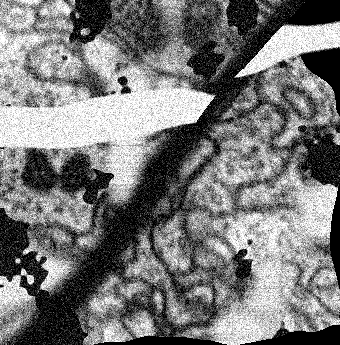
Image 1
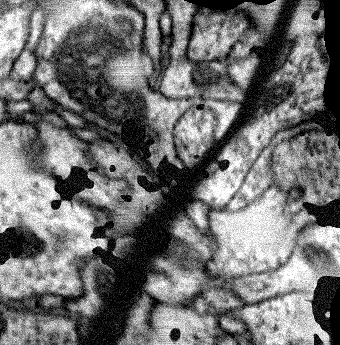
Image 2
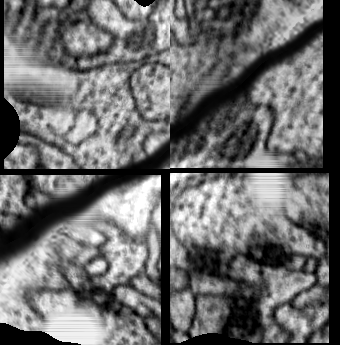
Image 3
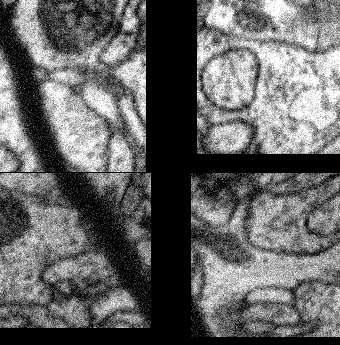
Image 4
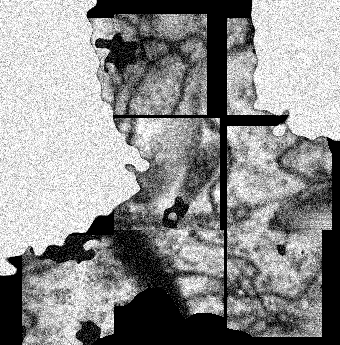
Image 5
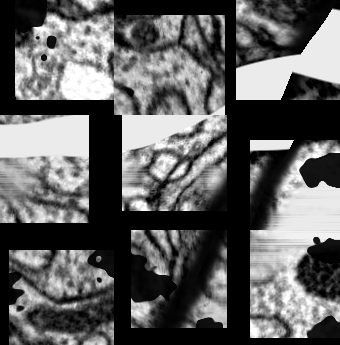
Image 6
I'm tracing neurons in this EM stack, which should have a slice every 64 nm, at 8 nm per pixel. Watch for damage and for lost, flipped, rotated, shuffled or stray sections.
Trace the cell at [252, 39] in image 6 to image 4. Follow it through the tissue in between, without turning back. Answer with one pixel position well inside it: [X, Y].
[122, 42]

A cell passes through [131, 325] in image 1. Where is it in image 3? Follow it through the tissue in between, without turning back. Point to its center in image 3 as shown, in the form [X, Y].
[182, 308]

